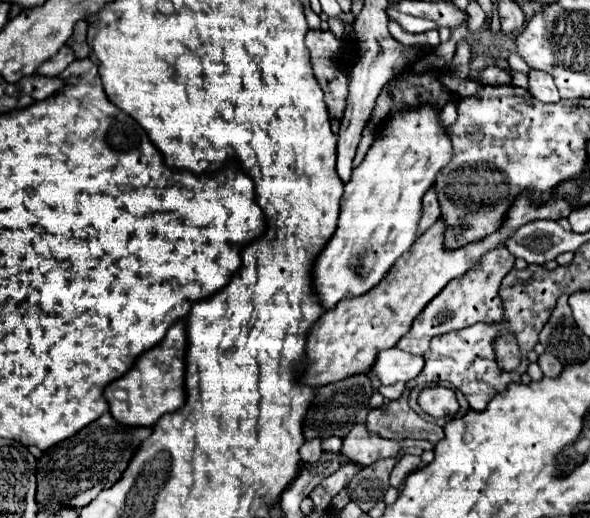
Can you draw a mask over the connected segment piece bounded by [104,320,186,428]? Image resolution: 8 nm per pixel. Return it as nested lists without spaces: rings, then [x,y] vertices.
[[[184,320],[176,322],[164,336],[162,342],[158,342],[154,348],[146,350],[144,354],[140,354],[134,362],[134,366],[120,376],[118,380],[110,382],[104,388],[104,398],[110,404],[110,414],[114,416],[114,420],[118,420],[120,424],[128,424],[128,426],[152,426],[162,414],[174,412],[178,408],[182,408],[182,400],[186,400],[184,388],[182,388],[182,368],[184,368],[184,354],[186,354],[186,334],[182,332],[182,324]]]

